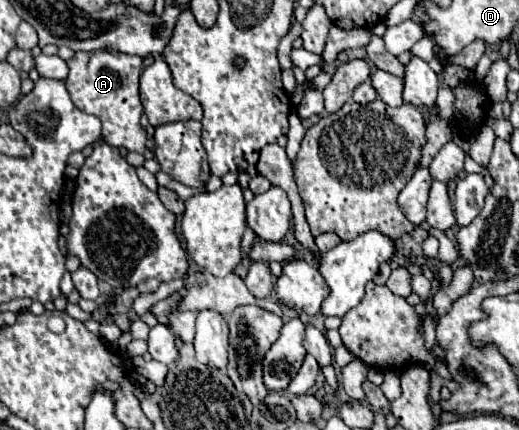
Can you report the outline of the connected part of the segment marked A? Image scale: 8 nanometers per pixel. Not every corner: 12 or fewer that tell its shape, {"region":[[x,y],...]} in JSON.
{"region":[[75,52],[65,84],[105,142],[143,152],[141,56]]}

